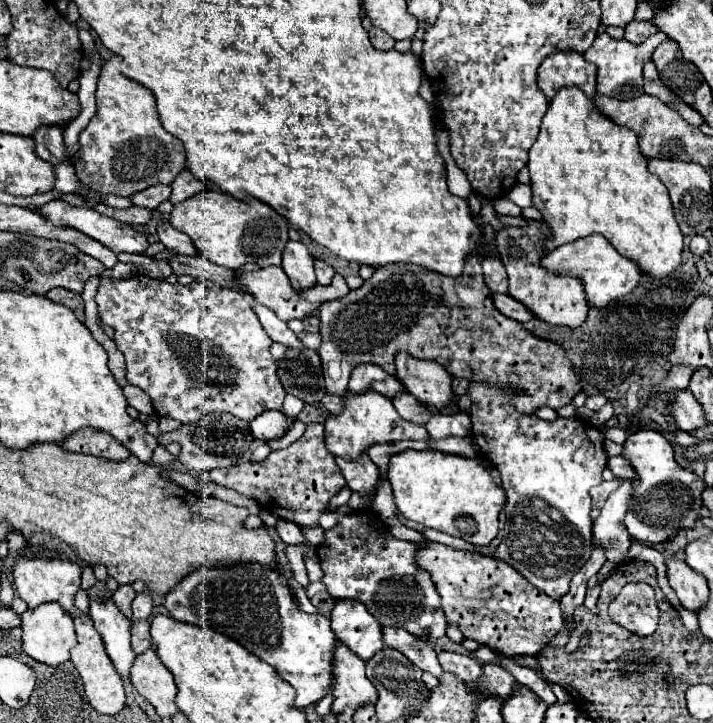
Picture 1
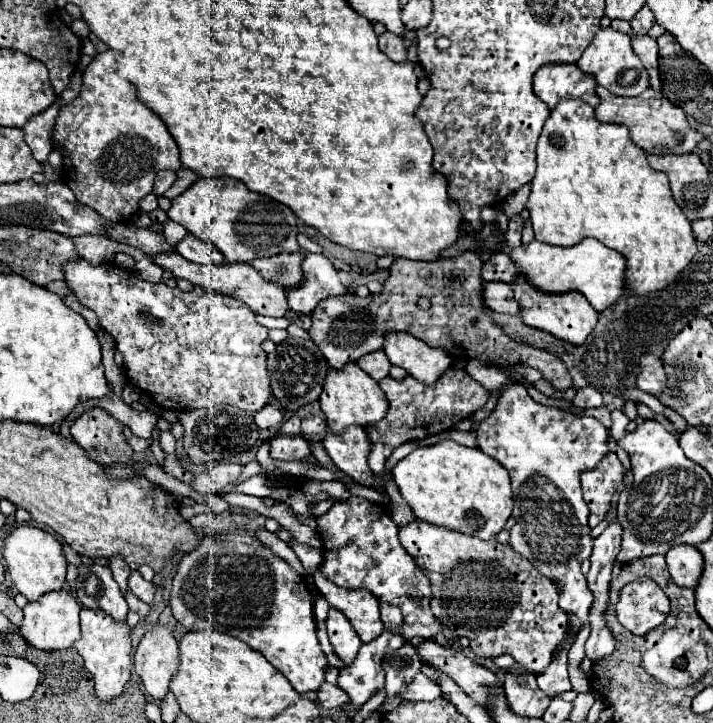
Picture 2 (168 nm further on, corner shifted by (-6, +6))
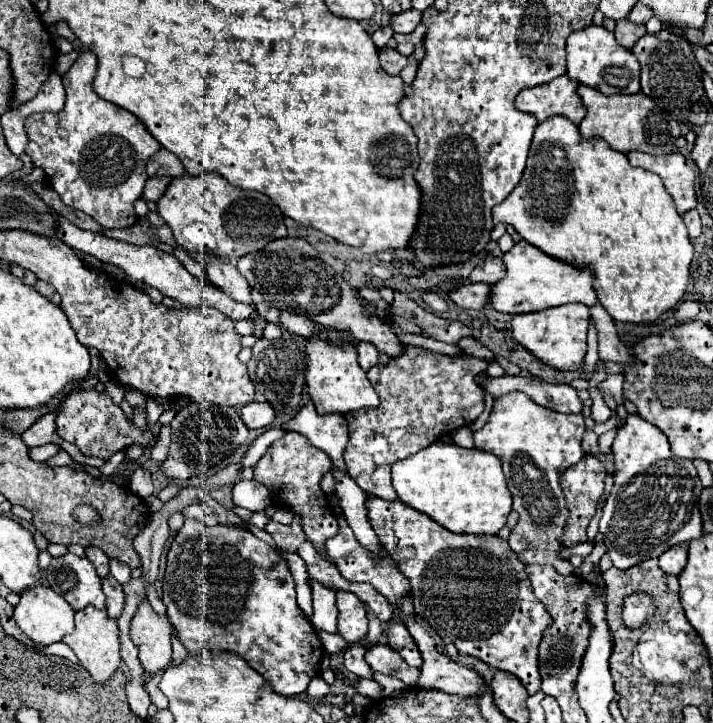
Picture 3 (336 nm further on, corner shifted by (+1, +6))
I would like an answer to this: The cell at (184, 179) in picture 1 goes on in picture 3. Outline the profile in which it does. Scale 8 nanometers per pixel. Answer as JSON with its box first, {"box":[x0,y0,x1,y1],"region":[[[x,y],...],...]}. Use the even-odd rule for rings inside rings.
{"box":[142,178,172,200],"region":[[[148,178],[148,182],[146,182],[146,186],[144,186],[144,194],[142,194],[142,198],[144,200],[160,200],[160,196],[164,194],[164,190],[166,190],[166,186],[170,184],[170,180],[172,178]]]}

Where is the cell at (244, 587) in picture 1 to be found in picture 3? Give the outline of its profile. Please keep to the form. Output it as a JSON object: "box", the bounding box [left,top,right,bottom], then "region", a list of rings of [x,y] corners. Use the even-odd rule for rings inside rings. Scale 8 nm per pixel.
{"box":[164,520,322,696],"region":[[[184,520],[168,550],[164,574],[164,606],[176,630],[176,636],[188,650],[188,656],[232,652],[244,658],[276,694],[300,696],[308,682],[320,674],[322,642],[308,618],[296,604],[294,578],[282,556],[270,544],[258,540],[250,530],[240,526],[204,526],[200,520]]]}

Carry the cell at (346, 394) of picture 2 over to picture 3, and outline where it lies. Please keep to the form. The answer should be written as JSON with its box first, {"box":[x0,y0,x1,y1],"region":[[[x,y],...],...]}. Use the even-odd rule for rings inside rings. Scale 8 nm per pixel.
{"box":[306,330,380,414],"region":[[[320,330],[306,340],[306,354],[306,390],[320,414],[346,414],[364,406],[376,406],[380,402],[378,394],[366,378],[366,372],[356,360],[356,348],[352,344],[332,344],[328,332]]]}

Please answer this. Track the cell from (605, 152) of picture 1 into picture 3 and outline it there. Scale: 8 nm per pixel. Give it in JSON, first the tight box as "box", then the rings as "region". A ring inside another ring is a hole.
{"box":[494,118,694,324],"region":[[[552,118],[552,120],[536,126],[536,132],[534,132],[534,138],[532,138],[532,144],[530,144],[530,154],[528,154],[528,162],[526,162],[522,180],[512,190],[512,194],[502,204],[498,204],[494,208],[494,224],[500,224],[500,222],[514,226],[514,230],[522,236],[522,240],[526,240],[528,244],[534,244],[538,250],[546,252],[548,256],[552,256],[552,258],[556,258],[560,262],[566,262],[570,266],[576,266],[576,268],[588,268],[588,270],[592,270],[592,274],[594,274],[592,288],[594,288],[600,304],[606,308],[606,312],[614,320],[618,320],[618,322],[636,322],[636,324],[638,322],[646,322],[646,324],[650,324],[650,322],[658,320],[658,316],[662,316],[664,312],[674,310],[676,304],[686,294],[688,276],[690,276],[690,262],[692,262],[692,256],[694,256],[694,246],[692,246],[692,242],[688,238],[688,230],[686,230],[680,214],[676,212],[674,200],[668,196],[668,192],[666,192],[660,176],[644,172],[642,168],[630,166],[626,162],[626,154],[612,150],[600,138],[584,140],[580,136],[578,126],[576,124],[568,124],[568,120],[564,120],[564,118]]]}

